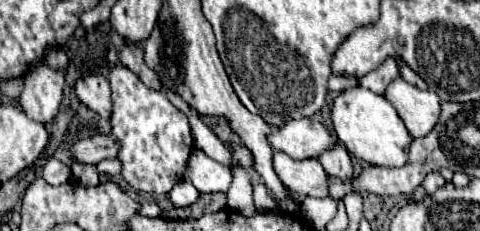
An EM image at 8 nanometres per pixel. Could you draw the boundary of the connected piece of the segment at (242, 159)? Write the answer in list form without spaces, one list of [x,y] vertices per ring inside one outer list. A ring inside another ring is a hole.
[[[229,147],[231,151],[231,167],[245,167],[253,169],[253,155],[247,147]]]

